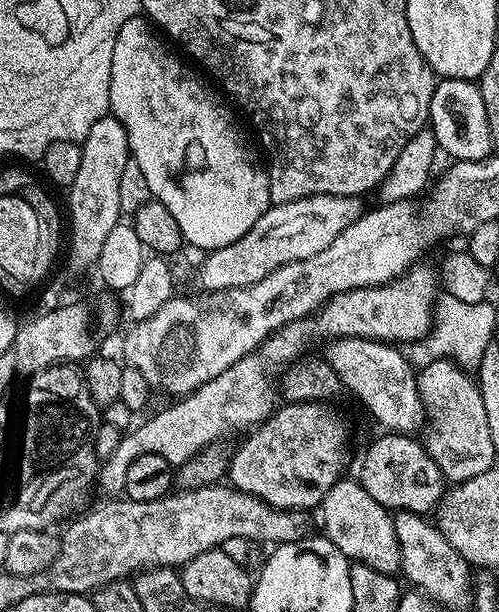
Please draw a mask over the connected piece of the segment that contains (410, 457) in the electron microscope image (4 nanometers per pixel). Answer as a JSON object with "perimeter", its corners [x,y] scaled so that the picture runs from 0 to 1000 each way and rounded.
{"perimeter":[[[816,714],[808,724],[810,737],[800,730],[782,730],[768,717],[752,717],[743,724],[743,732],[727,743],[727,778],[723,788],[731,801],[737,802],[739,810],[747,817],[760,820],[764,827],[778,832],[808,832],[824,830],[832,840],[854,843],[856,827],[870,824],[888,814],[892,807],[892,796],[888,788],[888,775],[878,760],[868,753],[868,747],[860,747],[854,729],[846,722],[840,724],[832,714]]]}

